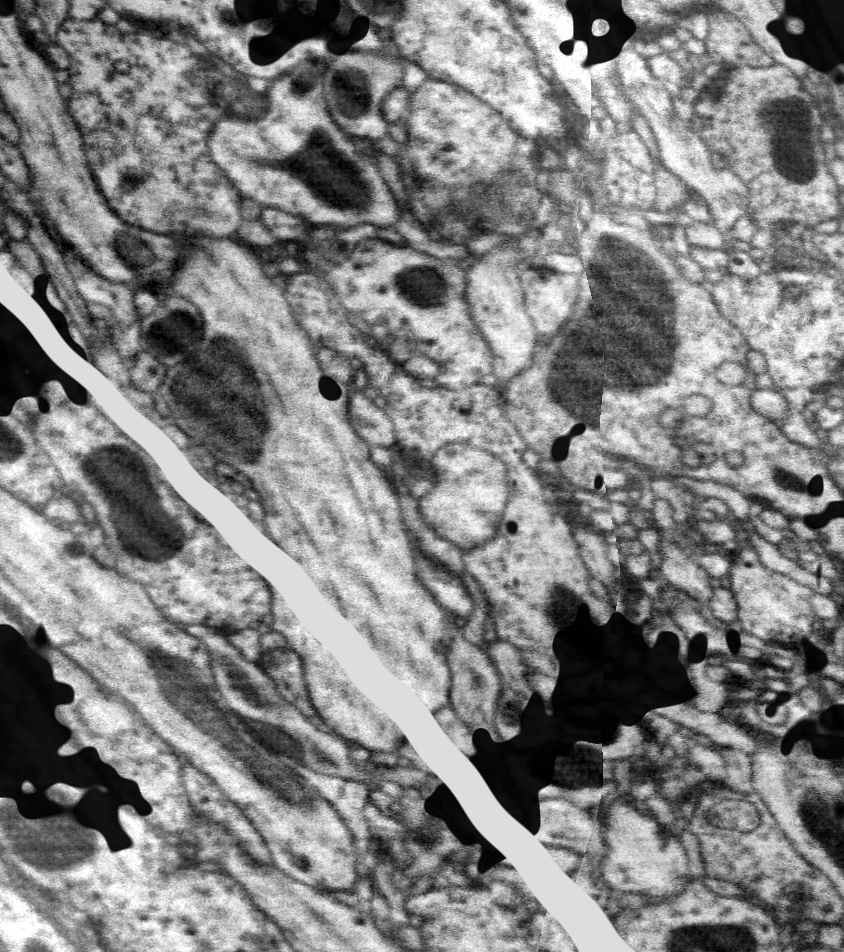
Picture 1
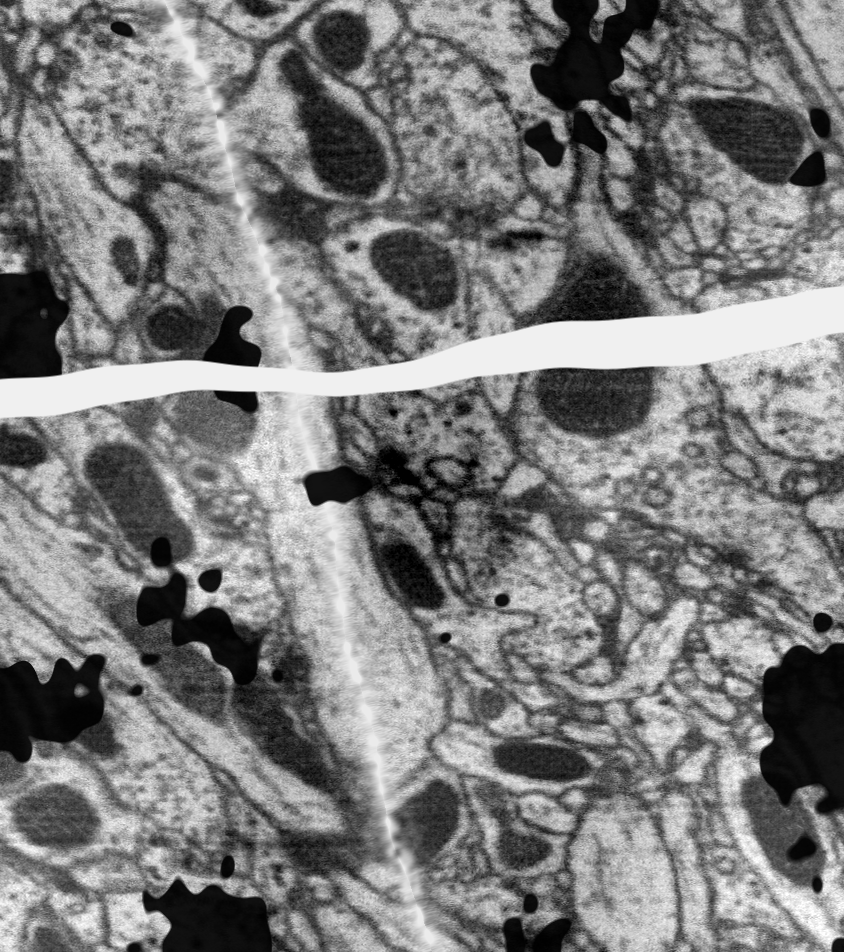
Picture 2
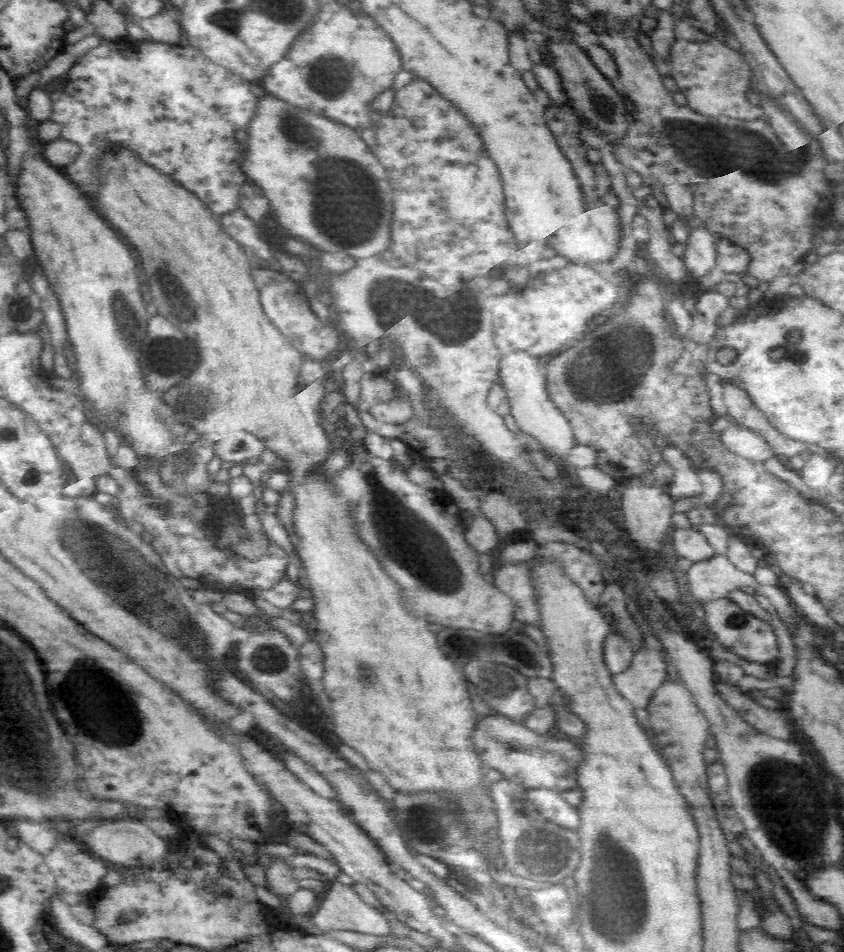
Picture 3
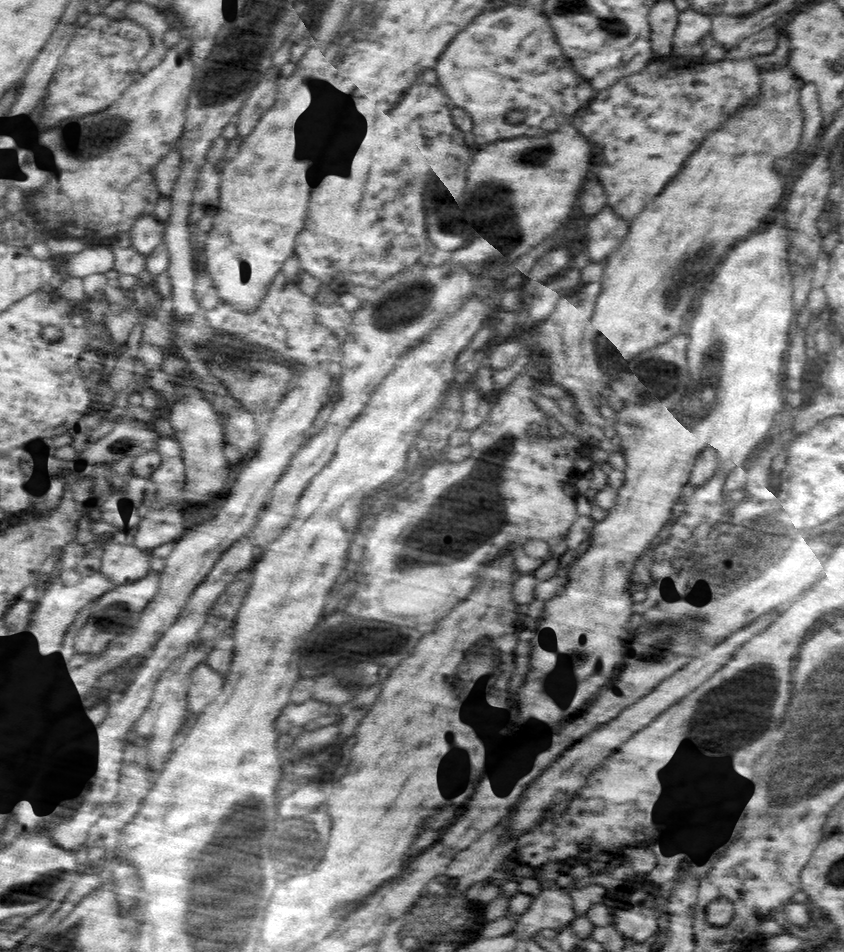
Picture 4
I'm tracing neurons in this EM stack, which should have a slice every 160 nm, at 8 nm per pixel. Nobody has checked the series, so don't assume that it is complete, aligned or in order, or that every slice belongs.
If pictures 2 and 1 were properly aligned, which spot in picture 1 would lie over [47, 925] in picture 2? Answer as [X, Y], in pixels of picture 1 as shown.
[30, 940]

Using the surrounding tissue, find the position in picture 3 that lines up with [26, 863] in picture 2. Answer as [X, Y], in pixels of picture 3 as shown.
[36, 839]

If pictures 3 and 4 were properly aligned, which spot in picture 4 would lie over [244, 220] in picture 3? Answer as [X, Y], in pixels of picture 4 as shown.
[599, 228]

